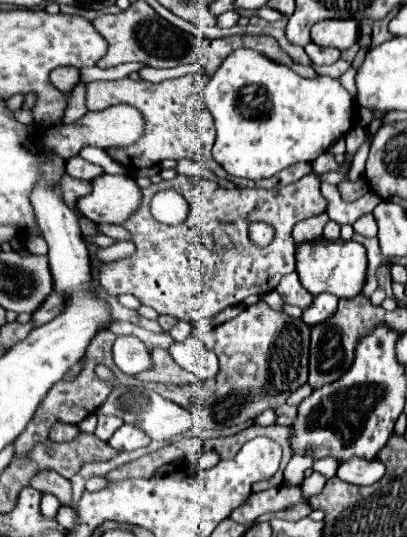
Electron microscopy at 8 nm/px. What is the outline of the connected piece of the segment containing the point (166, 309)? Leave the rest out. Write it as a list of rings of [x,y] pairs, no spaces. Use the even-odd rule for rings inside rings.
[[[308,174],[304,178],[300,178],[294,184],[288,184],[284,188],[278,190],[250,190],[250,188],[234,188],[234,190],[224,190],[220,188],[216,182],[210,180],[202,180],[202,178],[188,178],[188,176],[176,176],[170,182],[160,182],[160,184],[152,184],[150,188],[144,188],[144,200],[140,210],[128,220],[124,222],[124,228],[132,234],[132,242],[136,244],[136,252],[128,258],[116,260],[116,262],[108,262],[102,266],[100,270],[100,286],[108,292],[108,294],[134,294],[140,298],[142,304],[152,306],[158,314],[168,314],[174,316],[178,320],[188,321],[192,324],[192,336],[196,336],[202,341],[202,336],[208,334],[210,330],[215,328],[211,323],[212,314],[222,312],[228,306],[236,306],[240,304],[244,298],[248,298],[250,294],[266,294],[272,292],[280,278],[288,272],[292,272],[296,268],[296,260],[294,260],[294,242],[292,242],[292,228],[296,222],[324,214],[326,212],[326,198],[320,194],[320,178],[318,174]],[[172,188],[176,192],[180,192],[186,202],[188,202],[188,218],[178,224],[178,226],[166,226],[154,220],[154,216],[150,214],[150,200],[158,190],[166,190]],[[250,222],[268,222],[276,228],[276,238],[270,246],[266,248],[256,248],[250,240],[248,240],[248,232],[244,230],[244,224]]]

